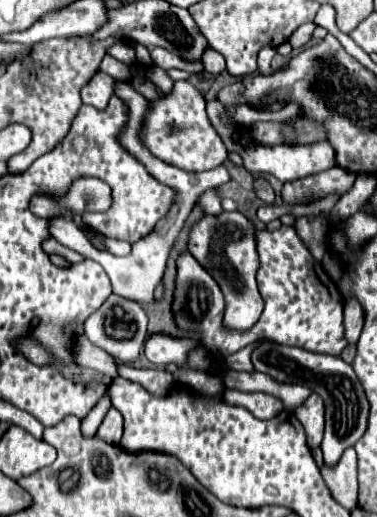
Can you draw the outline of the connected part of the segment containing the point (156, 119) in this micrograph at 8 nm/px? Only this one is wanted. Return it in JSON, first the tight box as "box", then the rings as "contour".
{"box":[143,81,227,171],"contour":[[[177,81],[171,95],[163,95],[161,101],[151,103],[151,111],[143,127],[143,141],[155,157],[161,157],[185,171],[213,169],[227,159],[227,149],[207,119],[203,95],[187,81]]]}

